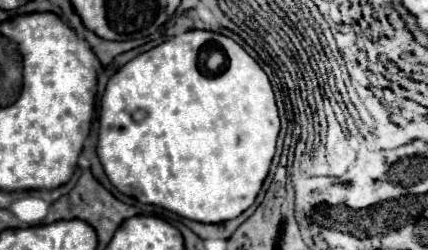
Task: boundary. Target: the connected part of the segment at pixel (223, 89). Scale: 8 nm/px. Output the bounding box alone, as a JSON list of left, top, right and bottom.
[96,30,278,224]

